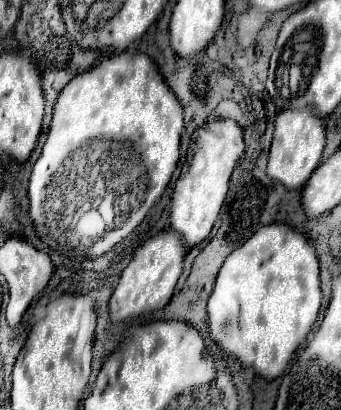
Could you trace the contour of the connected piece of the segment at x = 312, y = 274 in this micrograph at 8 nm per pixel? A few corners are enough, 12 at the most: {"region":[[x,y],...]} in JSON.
{"region":[[284,223],[226,257],[222,353],[278,377],[320,311],[318,257]]}

